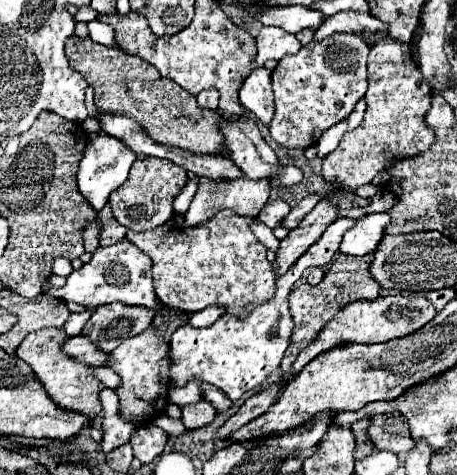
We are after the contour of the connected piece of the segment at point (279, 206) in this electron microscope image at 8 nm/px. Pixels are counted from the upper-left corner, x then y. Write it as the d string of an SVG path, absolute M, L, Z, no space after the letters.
M270 200L264 208L262 208L262 212L257 216L257 220L262 220L268 228L276 228L276 226L280 226L280 222L288 216L288 212L290 212L290 206L284 202L284 200Z

